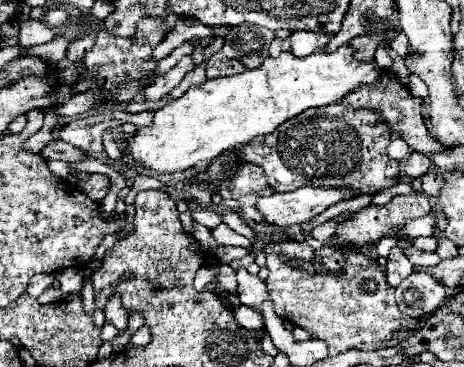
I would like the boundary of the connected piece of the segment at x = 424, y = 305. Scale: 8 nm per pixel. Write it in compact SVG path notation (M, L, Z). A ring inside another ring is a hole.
M414 270L396 288L396 304L410 318L434 312L446 298L446 286L428 272Z

